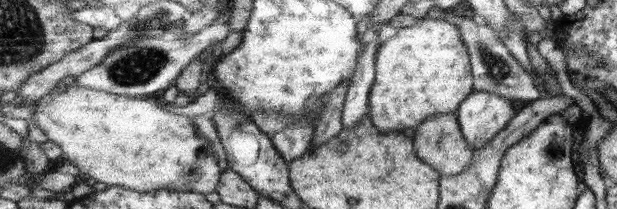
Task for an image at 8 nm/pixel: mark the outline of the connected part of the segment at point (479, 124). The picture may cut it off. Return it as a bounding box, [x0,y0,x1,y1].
[456,91,520,151]

